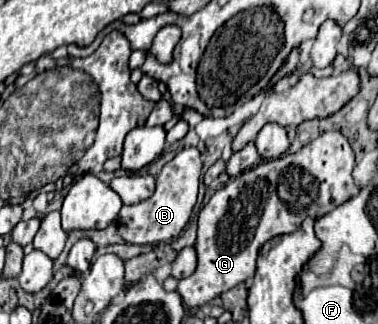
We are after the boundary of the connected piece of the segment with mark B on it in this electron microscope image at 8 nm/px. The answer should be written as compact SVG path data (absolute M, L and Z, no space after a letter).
M184 148L182 152L178 152L170 162L164 164L162 172L156 176L156 190L150 198L138 204L122 206L116 220L120 236L130 244L156 244L178 236L186 226L192 208L196 204L200 172L202 172L202 160L198 148Z

